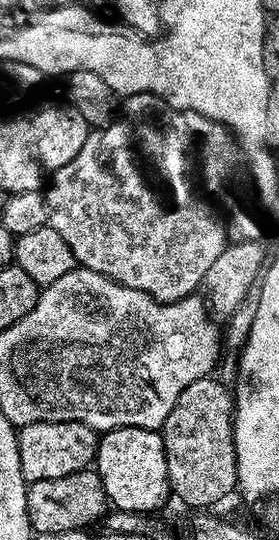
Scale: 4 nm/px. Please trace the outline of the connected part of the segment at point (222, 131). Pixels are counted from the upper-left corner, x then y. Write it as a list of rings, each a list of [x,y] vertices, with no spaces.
[[[171,108],[162,110],[157,117],[152,117],[149,121],[113,120],[103,127],[93,128],[88,134],[86,143],[82,143],[82,151],[78,151],[78,155],[74,155],[74,159],[70,159],[66,167],[51,174],[44,193],[44,203],[48,208],[47,224],[52,225],[54,231],[62,235],[62,239],[66,239],[66,247],[70,247],[79,268],[98,271],[114,279],[119,285],[125,285],[134,291],[142,291],[161,303],[180,301],[186,296],[195,294],[201,288],[206,271],[210,271],[210,263],[214,263],[214,259],[222,255],[226,244],[226,217],[223,212],[220,214],[220,204],[224,201],[224,188],[227,187],[228,180],[236,169],[236,141],[238,142],[237,134],[221,121],[215,121],[189,109]]]

